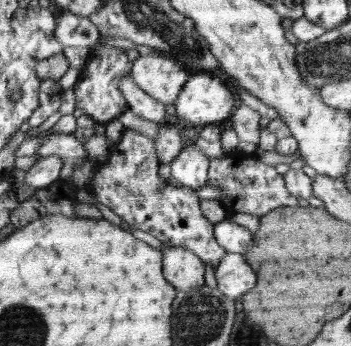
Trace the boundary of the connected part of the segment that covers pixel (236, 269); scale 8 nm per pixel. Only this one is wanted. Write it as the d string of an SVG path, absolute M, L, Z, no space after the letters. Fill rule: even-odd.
M226 252L215 269L215 277L218 289L233 302L257 285L257 277L244 254Z

